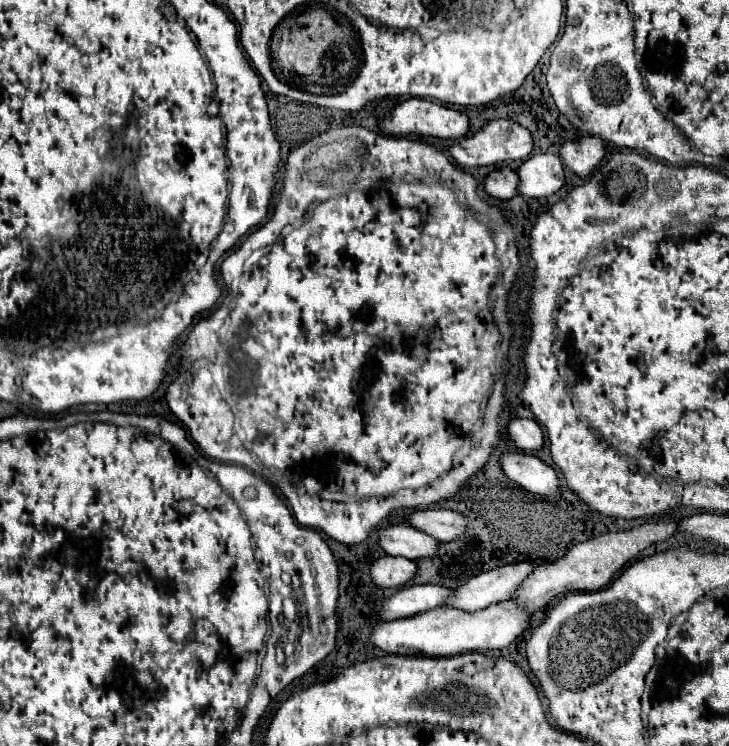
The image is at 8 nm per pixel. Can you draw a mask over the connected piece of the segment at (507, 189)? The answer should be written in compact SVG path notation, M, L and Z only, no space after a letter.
M499 168L487 174L483 188L489 196L499 198L499 200L509 200L515 196L515 184L517 184L517 176L511 168Z

